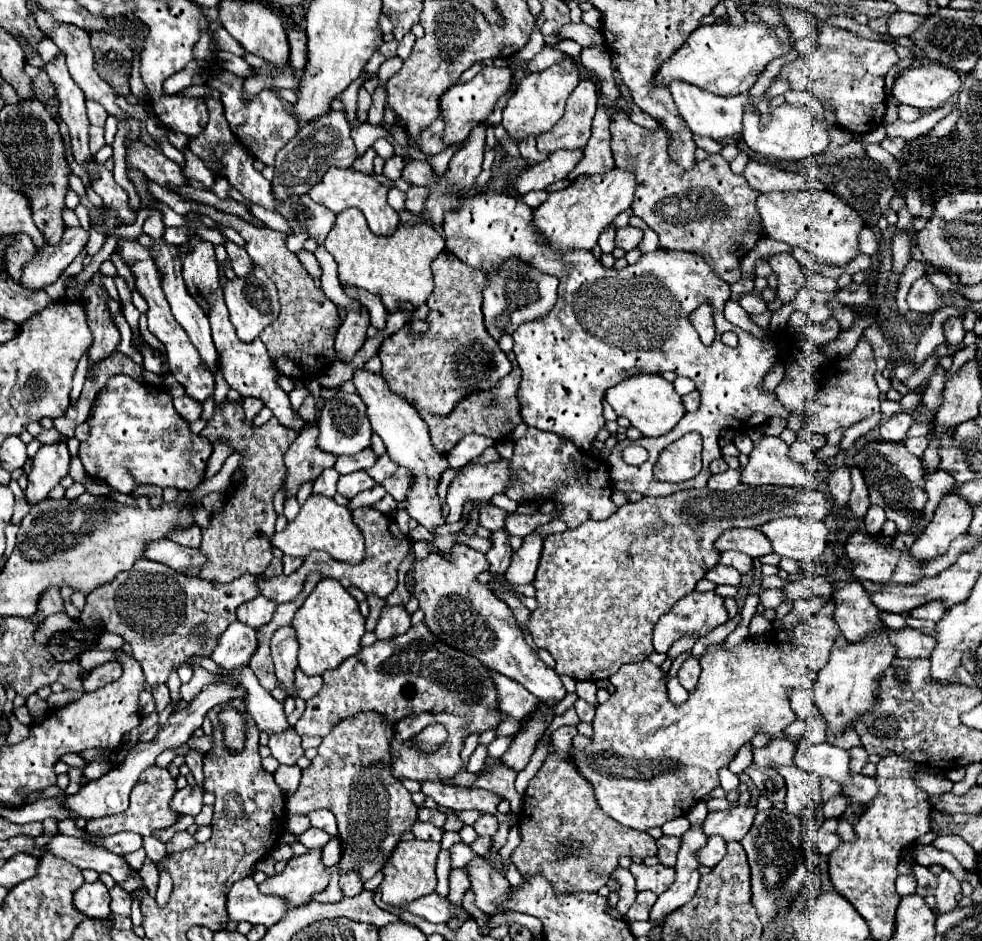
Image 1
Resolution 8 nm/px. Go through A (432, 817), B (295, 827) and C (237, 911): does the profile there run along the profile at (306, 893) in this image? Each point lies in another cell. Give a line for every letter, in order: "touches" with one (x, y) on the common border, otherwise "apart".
A: apart
B: apart
C: touches (273, 895)

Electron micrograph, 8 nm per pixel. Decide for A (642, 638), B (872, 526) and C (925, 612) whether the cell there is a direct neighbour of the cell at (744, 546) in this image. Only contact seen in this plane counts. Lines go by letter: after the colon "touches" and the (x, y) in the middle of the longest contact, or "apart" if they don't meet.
A: touches (726, 530)
B: apart
C: apart

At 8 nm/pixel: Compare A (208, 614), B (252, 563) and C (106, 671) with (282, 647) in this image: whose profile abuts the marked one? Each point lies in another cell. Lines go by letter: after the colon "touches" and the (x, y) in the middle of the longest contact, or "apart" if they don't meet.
A: apart
B: apart
C: apart

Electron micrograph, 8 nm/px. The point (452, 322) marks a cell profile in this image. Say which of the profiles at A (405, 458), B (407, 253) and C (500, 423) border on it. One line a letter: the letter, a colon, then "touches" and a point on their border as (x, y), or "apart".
A: touches (388, 384)
B: touches (432, 274)
C: touches (466, 397)

